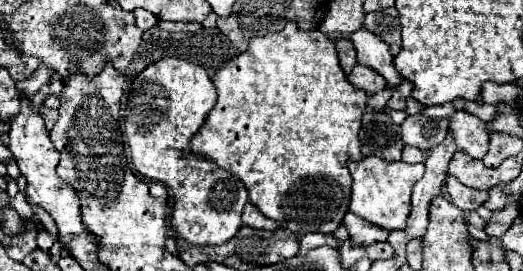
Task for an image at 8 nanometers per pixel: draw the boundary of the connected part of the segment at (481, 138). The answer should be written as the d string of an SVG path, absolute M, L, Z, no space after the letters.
M458 110L454 116L450 116L448 126L450 136L454 138L460 152L472 156L472 158L484 158L488 152L488 130L480 118L476 118L470 112Z

